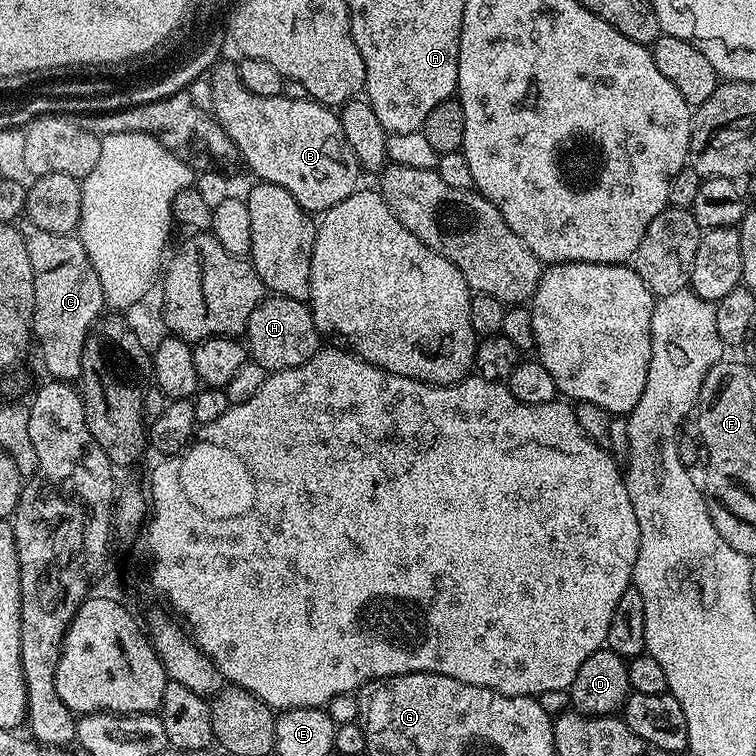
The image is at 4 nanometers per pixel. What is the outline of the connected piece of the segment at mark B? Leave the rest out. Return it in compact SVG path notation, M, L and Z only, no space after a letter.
M235 63L216 64L211 73L214 102L211 111L216 121L240 151L241 161L256 175L257 181L282 186L282 190L290 190L304 211L309 214L323 214L328 209L338 206L342 198L350 198L360 187L362 169L354 150L350 150L350 142L346 142L346 133L342 130L339 115L329 105L320 104L311 98L307 100L291 100L289 96L259 96L250 94L246 86L242 86L240 69Z

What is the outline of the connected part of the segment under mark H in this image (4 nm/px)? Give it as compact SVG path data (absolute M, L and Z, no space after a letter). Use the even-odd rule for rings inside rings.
M269 295L260 301L246 329L249 357L270 374L297 368L306 363L322 347L322 337L312 317L312 309L305 301Z

